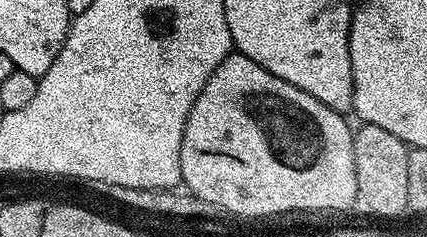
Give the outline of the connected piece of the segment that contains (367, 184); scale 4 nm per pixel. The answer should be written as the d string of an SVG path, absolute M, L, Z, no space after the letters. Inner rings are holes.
M360 124L358 128L354 130L353 139L353 163L357 167L355 205L361 212L368 213L371 219L390 219L403 209L407 200L406 158L409 147L382 127Z

